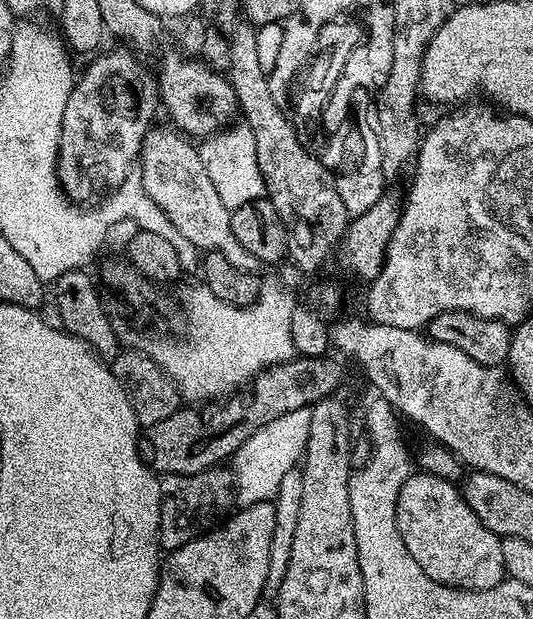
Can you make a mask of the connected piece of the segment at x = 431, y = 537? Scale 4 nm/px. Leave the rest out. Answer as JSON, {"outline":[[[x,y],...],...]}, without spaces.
{"outline":[[[423,472],[412,473],[398,489],[396,528],[400,532],[400,540],[404,540],[404,548],[412,552],[412,560],[416,560],[427,576],[440,584],[461,590],[487,590],[496,588],[496,584],[506,578],[504,556],[500,553],[502,539],[483,524],[476,512],[472,512],[461,489],[453,481]]]}

